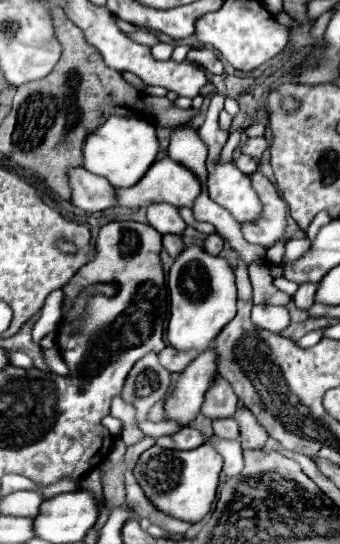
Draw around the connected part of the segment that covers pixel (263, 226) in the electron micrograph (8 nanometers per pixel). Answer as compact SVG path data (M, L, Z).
M259 170L251 176L253 188L263 202L263 216L255 224L243 224L243 236L249 244L259 244L263 248L271 248L277 242L285 242L287 228L287 204L279 196L277 186L265 178Z

